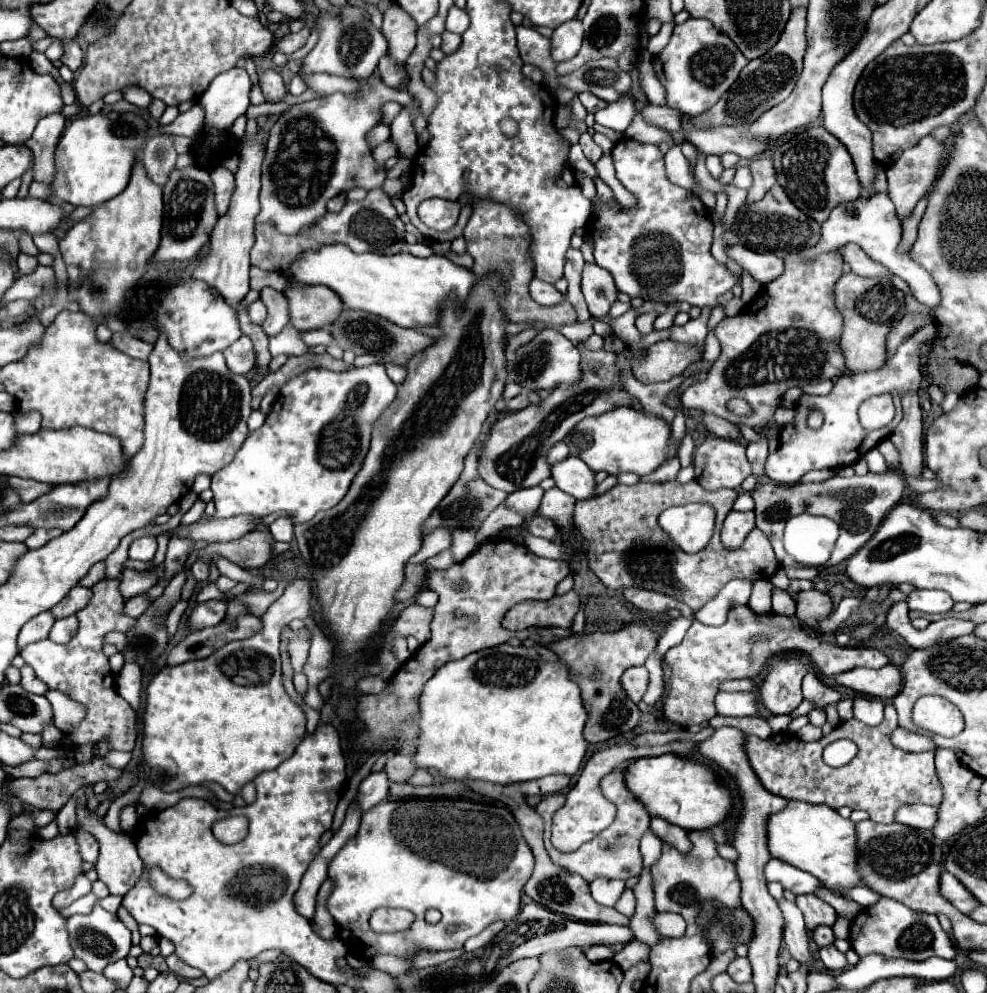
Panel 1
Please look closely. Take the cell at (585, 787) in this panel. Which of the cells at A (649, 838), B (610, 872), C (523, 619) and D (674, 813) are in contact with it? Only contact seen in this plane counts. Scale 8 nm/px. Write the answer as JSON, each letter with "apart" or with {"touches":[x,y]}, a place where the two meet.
{"A":"apart","B":{"touches":[601,830]},"C":"apart","D":{"touches":[663,753]}}

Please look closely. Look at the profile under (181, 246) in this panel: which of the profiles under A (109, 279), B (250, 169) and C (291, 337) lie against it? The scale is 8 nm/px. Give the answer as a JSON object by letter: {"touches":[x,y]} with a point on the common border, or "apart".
{"A":{"touches":[161,223]},"B":{"touches":[212,229]},"C":"apart"}

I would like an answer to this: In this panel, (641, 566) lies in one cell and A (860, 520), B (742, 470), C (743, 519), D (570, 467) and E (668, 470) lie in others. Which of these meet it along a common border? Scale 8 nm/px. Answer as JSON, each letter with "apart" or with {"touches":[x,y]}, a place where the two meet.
{"A":{"touches":[770,544]},"B":{"touches":[715,490]},"C":{"touches":[724,543]},"D":{"touches":[587,498]},"E":{"touches":[659,482]}}

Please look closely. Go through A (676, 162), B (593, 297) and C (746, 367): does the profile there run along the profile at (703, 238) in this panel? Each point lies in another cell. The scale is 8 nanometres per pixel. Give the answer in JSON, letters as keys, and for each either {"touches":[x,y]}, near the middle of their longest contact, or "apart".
{"A":{"touches":[682,186]},"B":{"touches":[609,273]},"C":{"touches":[737,314]}}

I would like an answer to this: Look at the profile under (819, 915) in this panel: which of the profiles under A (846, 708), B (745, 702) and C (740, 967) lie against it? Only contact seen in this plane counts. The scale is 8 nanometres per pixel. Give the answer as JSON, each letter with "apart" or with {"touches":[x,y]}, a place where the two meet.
{"A":"apart","B":"apart","C":"apart"}

